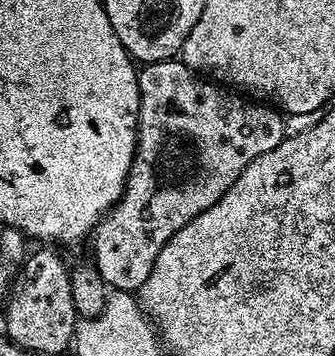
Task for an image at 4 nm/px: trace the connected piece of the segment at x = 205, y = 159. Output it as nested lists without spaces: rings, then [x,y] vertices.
[[[172,59],[144,64],[138,70],[138,75],[139,135],[135,139],[135,154],[133,155],[131,170],[127,176],[121,199],[108,211],[107,216],[95,226],[89,238],[89,245],[95,248],[93,264],[96,271],[111,289],[125,289],[128,291],[138,291],[145,283],[145,279],[149,279],[149,271],[153,271],[153,263],[157,259],[157,255],[161,255],[161,247],[165,247],[165,243],[169,243],[169,239],[173,235],[177,235],[177,231],[181,231],[181,227],[185,227],[185,223],[189,223],[197,215],[201,215],[201,211],[213,207],[213,203],[217,203],[217,199],[221,199],[221,195],[225,195],[225,191],[233,185],[237,175],[241,175],[241,171],[245,171],[245,167],[249,167],[249,163],[253,163],[253,159],[257,159],[265,151],[273,151],[273,147],[277,147],[277,143],[281,143],[285,136],[285,130],[283,130],[285,117],[278,108],[267,103],[260,103],[255,99],[248,99],[246,96],[240,95],[222,84],[210,79],[204,79],[194,69],[190,69],[189,66],[183,64],[182,60]]]

